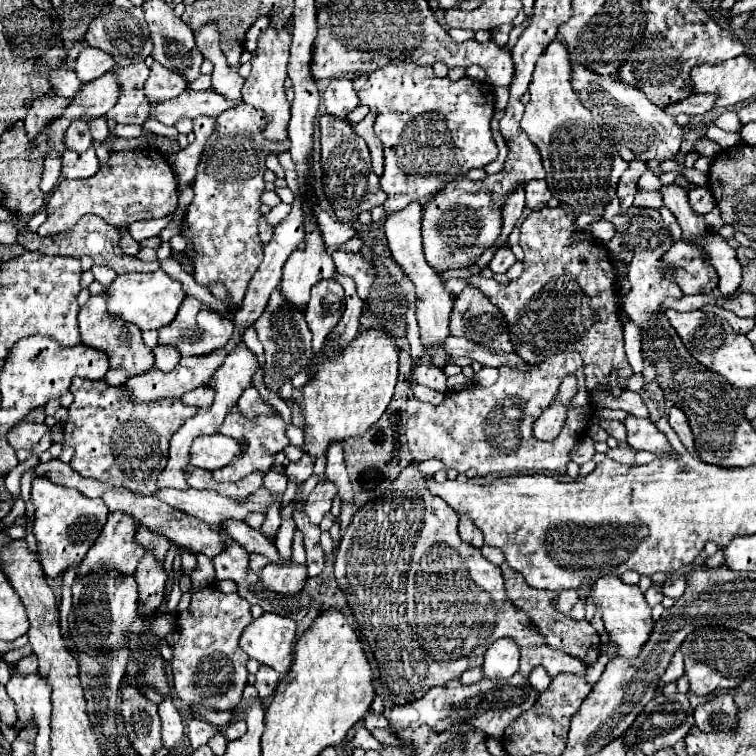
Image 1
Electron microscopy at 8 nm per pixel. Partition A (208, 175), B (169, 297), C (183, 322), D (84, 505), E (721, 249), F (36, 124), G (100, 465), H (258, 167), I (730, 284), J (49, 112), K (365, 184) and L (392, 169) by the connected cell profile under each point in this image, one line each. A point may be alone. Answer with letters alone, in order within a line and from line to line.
A H
B
C
D
E I
F J
G
K
L

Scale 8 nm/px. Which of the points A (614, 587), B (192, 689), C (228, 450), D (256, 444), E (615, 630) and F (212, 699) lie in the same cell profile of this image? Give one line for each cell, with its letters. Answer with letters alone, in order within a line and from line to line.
A E
B F
C
D

